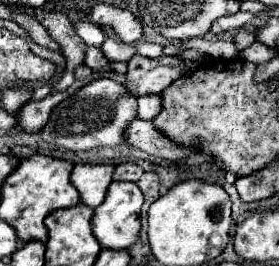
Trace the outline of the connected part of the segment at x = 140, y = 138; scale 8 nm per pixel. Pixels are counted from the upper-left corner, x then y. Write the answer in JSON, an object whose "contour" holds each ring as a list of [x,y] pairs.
{"contour":[[[134,119],[124,129],[124,137],[128,145],[166,161],[182,161],[192,153],[192,149],[172,145],[172,141],[168,137],[162,137],[162,133],[158,133],[158,129],[154,129],[150,121],[142,121],[142,119]]]}

